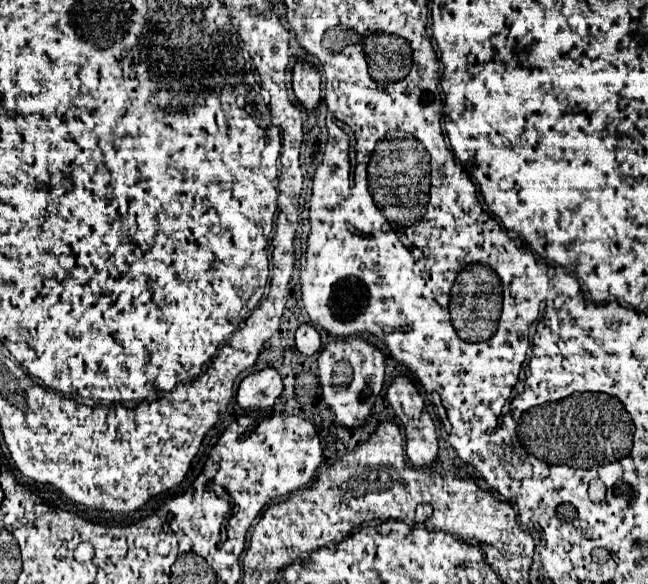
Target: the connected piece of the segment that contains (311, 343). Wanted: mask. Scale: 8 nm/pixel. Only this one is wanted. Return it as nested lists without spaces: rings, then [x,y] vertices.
[[[301,324],[295,332],[295,344],[297,350],[303,356],[313,356],[319,352],[321,348],[321,340],[319,340],[319,332],[311,326],[311,324]]]

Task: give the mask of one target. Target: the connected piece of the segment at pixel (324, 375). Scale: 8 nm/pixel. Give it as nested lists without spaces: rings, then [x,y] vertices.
[[[349,338],[349,340],[337,340],[327,344],[321,350],[317,364],[319,364],[321,396],[323,402],[329,406],[329,410],[335,414],[337,424],[349,430],[361,426],[371,414],[371,408],[383,388],[383,376],[385,376],[383,354],[373,344],[367,344],[365,340]]]

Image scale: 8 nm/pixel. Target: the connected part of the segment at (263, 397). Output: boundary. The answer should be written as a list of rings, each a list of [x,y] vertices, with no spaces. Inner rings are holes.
[[[265,368],[261,372],[249,374],[243,378],[237,390],[237,404],[243,410],[261,410],[271,408],[283,392],[281,376],[275,368]]]

